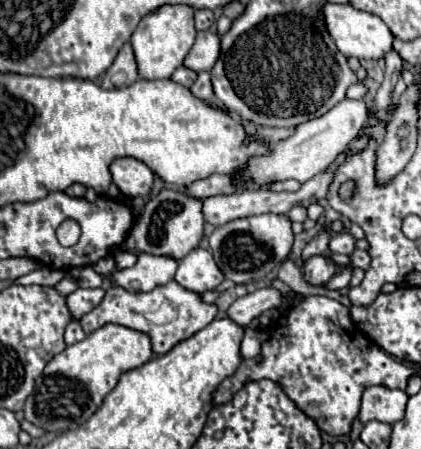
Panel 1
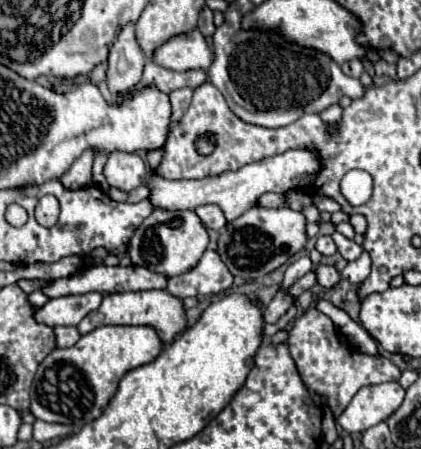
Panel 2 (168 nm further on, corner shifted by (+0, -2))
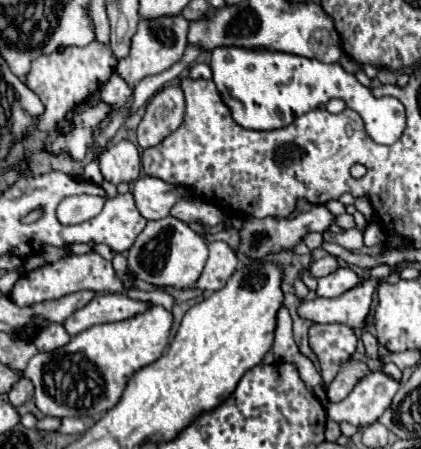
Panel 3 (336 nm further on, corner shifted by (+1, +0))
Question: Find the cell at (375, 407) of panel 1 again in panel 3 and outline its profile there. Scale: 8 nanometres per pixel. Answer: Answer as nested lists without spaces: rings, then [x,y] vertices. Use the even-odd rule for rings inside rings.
[[[370,372],[354,390],[336,404],[326,406],[326,414],[334,422],[350,422],[352,426],[368,426],[376,422],[392,404],[400,384],[384,372]]]

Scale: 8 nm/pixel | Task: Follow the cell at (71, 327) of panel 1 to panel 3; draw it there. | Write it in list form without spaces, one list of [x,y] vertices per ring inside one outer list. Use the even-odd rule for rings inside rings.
[[[50,322],[46,328],[42,328],[42,332],[38,332],[38,336],[32,342],[38,348],[38,352],[54,352],[56,348],[68,344],[70,336],[66,334],[62,324]]]

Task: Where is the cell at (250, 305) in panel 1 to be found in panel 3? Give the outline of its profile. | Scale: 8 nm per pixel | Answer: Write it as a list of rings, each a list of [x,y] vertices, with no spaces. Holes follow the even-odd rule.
[[[324,256],[324,258],[316,260],[316,262],[312,262],[312,266],[310,266],[314,278],[322,278],[322,276],[334,272],[336,268],[338,268],[338,260],[336,260],[336,256]]]

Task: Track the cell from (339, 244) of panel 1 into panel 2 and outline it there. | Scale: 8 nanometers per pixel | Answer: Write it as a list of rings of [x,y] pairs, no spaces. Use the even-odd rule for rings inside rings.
[[[319,236],[317,238],[317,246],[315,246],[321,254],[325,254],[325,256],[329,256],[329,254],[335,254],[337,252],[337,246],[335,246],[335,242],[333,242],[333,238],[331,236]]]

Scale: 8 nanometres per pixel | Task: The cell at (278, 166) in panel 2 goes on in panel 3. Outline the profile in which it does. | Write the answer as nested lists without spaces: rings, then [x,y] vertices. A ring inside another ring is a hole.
[[[144,176],[132,184],[132,196],[140,216],[144,216],[146,220],[160,220],[168,216],[170,208],[178,200],[190,198],[192,190],[184,186],[166,184],[158,178]]]

